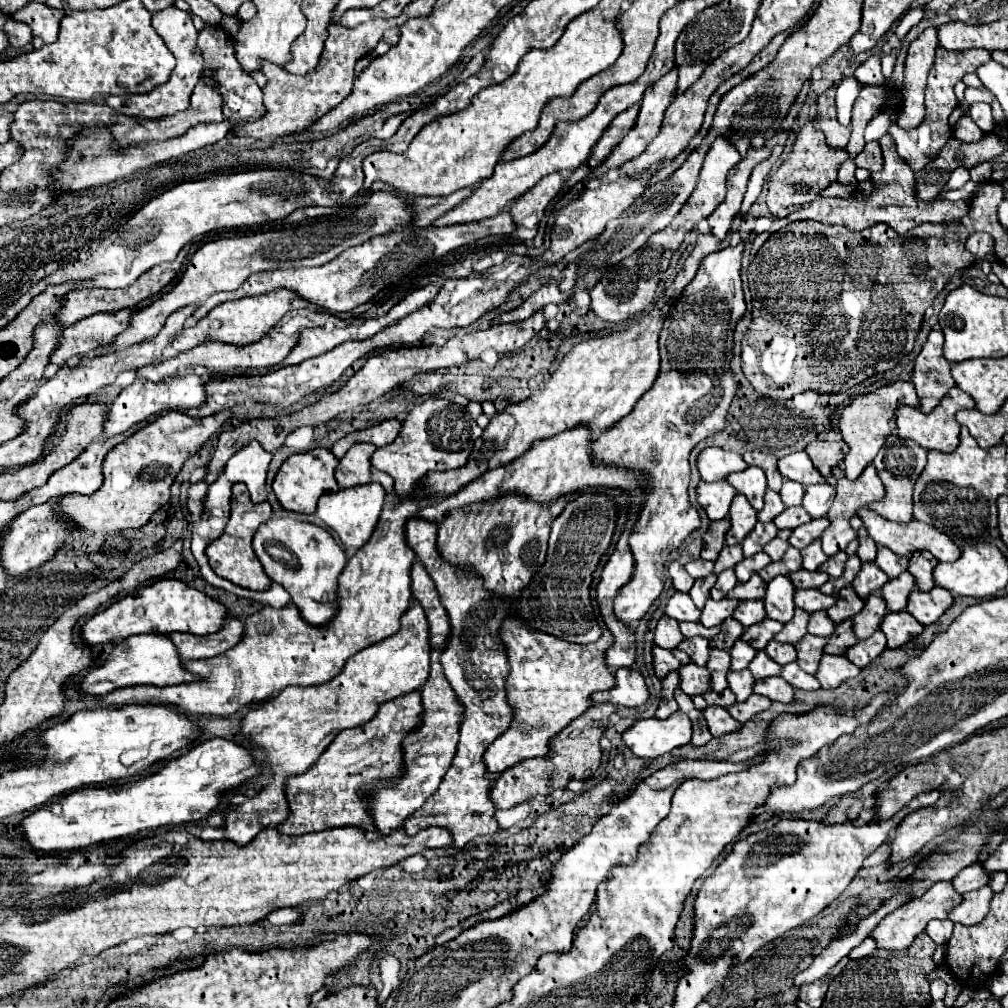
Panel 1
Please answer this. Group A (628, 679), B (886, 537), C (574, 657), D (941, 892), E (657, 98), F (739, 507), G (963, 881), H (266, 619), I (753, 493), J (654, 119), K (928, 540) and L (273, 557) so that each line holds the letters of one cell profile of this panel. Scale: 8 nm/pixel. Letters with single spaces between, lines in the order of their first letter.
A
B K
C
D
E J
F
G
H
I
L

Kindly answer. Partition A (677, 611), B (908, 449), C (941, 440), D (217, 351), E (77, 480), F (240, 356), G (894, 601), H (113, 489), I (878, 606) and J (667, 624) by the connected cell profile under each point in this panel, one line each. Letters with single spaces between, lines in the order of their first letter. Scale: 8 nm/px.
A
B
C
D F
E
G
H
I
J

